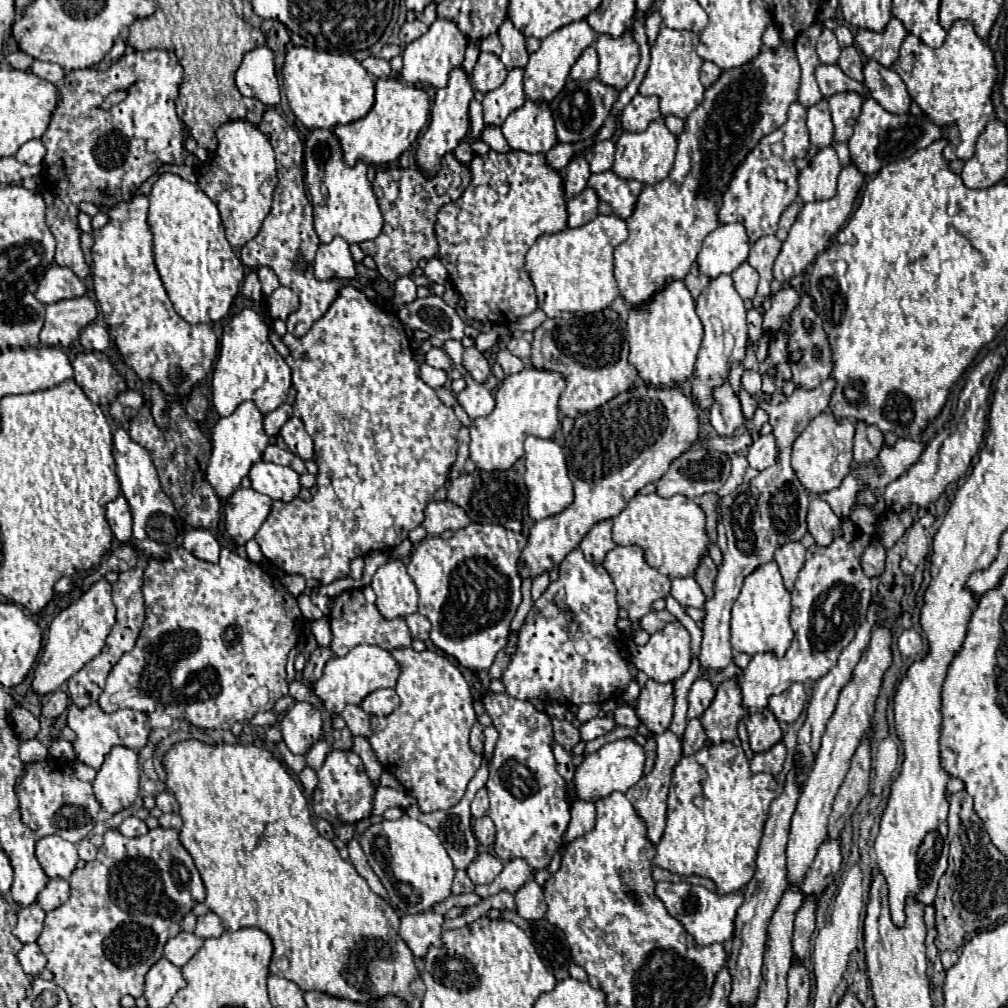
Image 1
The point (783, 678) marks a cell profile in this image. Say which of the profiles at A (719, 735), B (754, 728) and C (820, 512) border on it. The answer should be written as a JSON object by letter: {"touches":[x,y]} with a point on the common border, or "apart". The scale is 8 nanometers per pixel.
{"A":{"touches":[741,698]},"B":{"touches":[758,712]},"C":{"touches":[833,539]}}

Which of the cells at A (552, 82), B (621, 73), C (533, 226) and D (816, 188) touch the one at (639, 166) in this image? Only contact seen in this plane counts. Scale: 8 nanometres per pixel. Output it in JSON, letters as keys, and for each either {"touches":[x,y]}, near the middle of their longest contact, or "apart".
{"A":"apart","B":"apart","C":"apart","D":"apart"}

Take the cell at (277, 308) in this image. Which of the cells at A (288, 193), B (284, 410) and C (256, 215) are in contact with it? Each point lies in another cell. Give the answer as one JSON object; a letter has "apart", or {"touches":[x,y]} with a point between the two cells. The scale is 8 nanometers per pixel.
{"A":{"touches":[296,295]},"B":"apart","C":"apart"}

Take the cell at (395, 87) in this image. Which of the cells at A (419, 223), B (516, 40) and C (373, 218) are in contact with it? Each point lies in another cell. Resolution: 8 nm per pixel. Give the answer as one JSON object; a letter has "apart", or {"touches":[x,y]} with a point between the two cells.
{"A":{"touches":[386,165]},"B":"apart","C":{"touches":[342,154]}}

